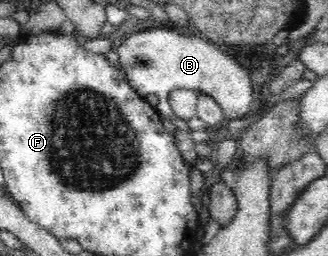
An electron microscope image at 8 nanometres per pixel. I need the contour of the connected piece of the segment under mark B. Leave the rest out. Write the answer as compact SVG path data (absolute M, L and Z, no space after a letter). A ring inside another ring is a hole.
M165 24L157 28L137 29L133 35L128 35L121 43L116 43L115 49L119 54L119 66L125 72L129 86L144 98L148 95L159 97L156 106L158 113L180 129L175 142L189 166L193 166L198 158L196 144L190 137L187 123L177 118L169 108L167 98L173 89L195 89L213 97L222 108L226 122L245 120L255 107L247 69L233 54L229 54L226 47L203 36L185 36L170 24Z

